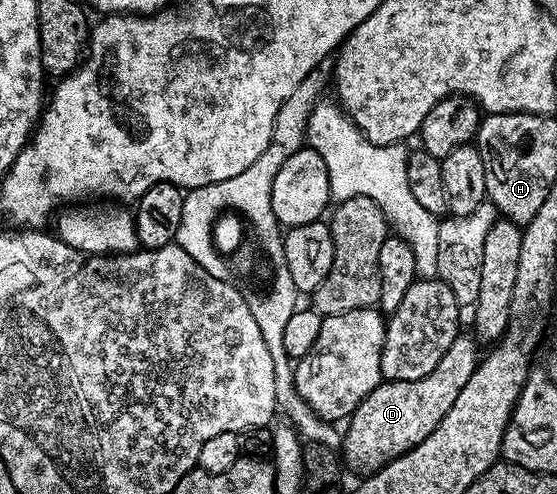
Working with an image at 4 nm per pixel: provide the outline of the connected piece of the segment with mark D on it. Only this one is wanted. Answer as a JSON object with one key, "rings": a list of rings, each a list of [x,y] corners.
{"rings":[[[459,335],[454,339],[443,359],[425,378],[413,382],[382,380],[375,391],[371,391],[371,395],[359,403],[343,429],[343,461],[348,468],[350,465],[360,475],[376,473],[388,461],[402,457],[423,443],[423,439],[427,439],[427,435],[431,435],[431,431],[443,423],[443,415],[451,411],[459,391],[467,387],[467,379],[471,379],[479,364],[478,342],[469,337]]]}

